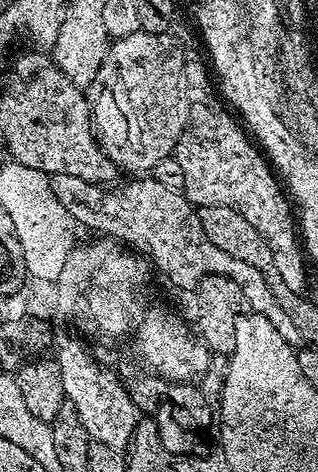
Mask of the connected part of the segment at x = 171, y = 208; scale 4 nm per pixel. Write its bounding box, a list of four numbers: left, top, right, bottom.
[49,174,302,346]

